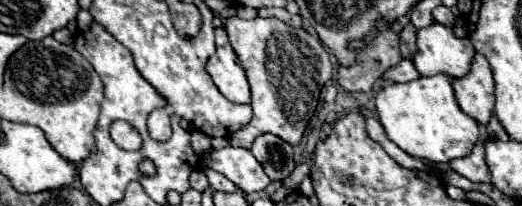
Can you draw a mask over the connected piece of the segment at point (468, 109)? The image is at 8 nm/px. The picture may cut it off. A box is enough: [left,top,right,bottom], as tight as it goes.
[453,53,495,125]

